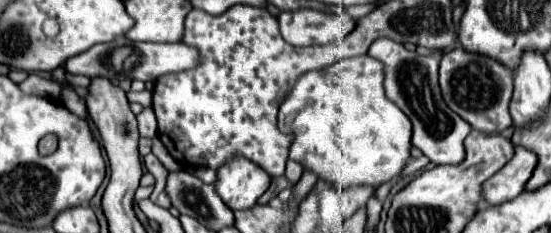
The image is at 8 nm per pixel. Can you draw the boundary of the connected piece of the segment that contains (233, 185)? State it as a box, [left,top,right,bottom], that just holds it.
[215,159,271,209]

